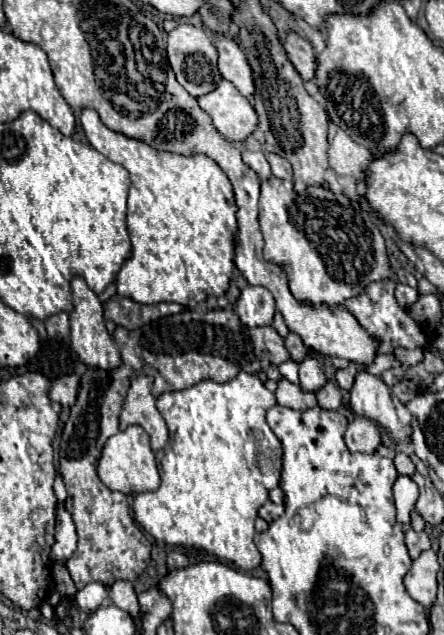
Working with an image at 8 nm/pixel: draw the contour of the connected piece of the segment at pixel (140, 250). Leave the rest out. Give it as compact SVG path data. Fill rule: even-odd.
M82 110L80 122L90 144L108 160L124 166L132 180L132 188L128 194L128 232L134 250L116 276L118 294L128 296L140 304L174 302L182 306L186 306L190 298L202 302L208 296L216 298L224 296L224 292L230 286L234 270L236 204L234 204L232 184L228 176L224 176L220 166L202 154L180 156L180 154L160 152L140 140L126 138L120 132L112 132L108 126L100 122L94 110Z

